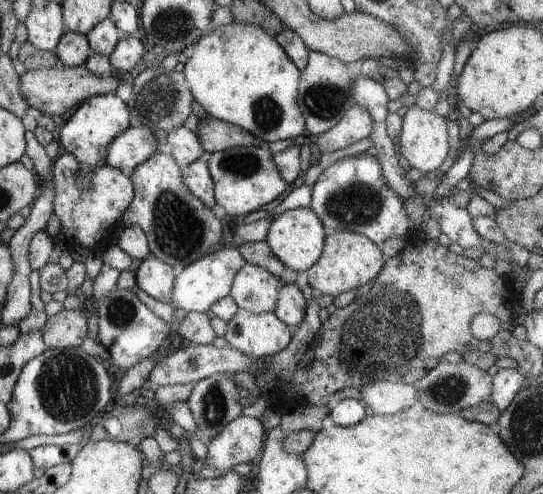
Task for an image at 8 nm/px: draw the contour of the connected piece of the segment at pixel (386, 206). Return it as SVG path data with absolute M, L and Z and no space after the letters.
M369 151L355 156L345 156L326 167L313 185L312 200L309 208L316 213L323 226L328 228L329 231L348 230L349 232L366 236L370 241L380 245L382 242L393 237L405 237L411 230L420 227L428 218L424 215L423 219L415 221L413 224L408 219L404 202L388 183L385 182L379 159L372 151Z

